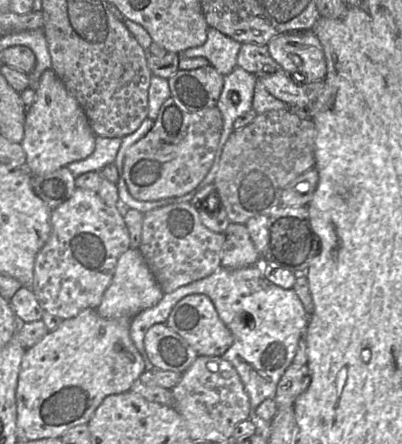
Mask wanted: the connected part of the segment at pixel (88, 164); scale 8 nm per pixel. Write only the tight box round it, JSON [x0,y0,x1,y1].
[66,135,121,177]

